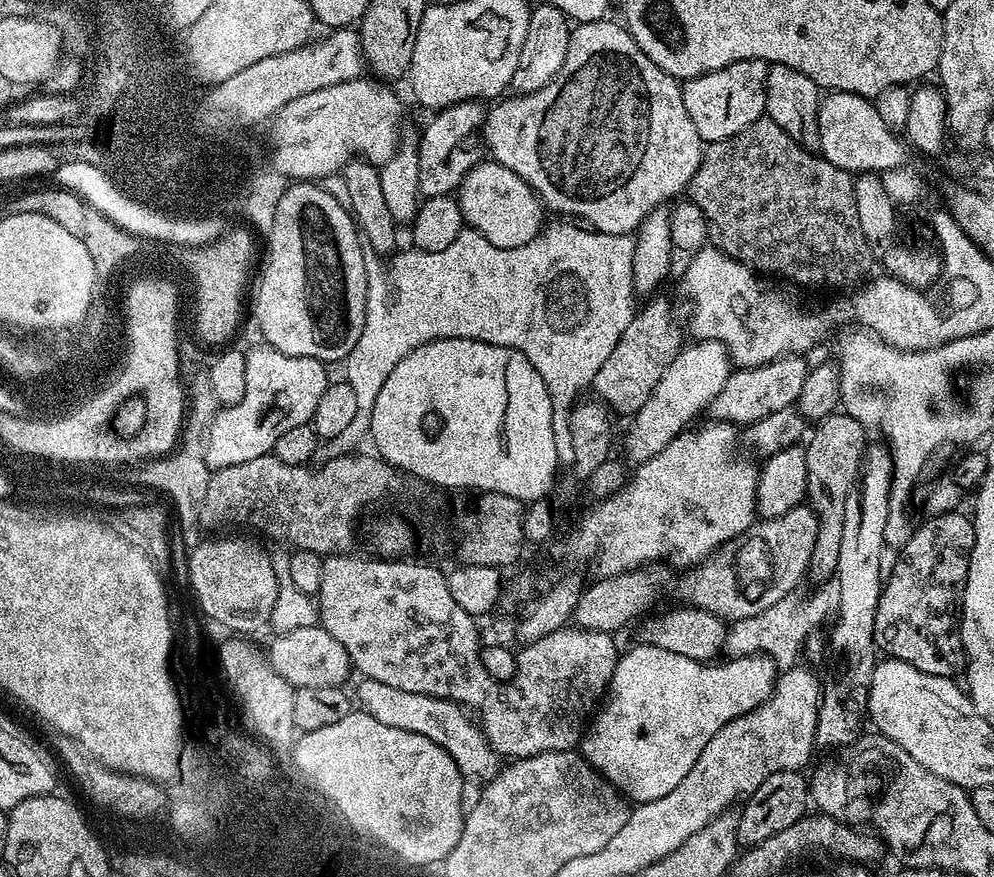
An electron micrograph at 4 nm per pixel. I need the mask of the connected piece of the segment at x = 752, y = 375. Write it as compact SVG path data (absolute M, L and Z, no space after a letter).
M800 354L779 356L777 360L757 368L733 371L732 375L726 378L726 386L718 390L716 397L707 406L709 417L714 420L726 420L737 426L747 426L758 422L758 418L766 414L774 414L774 410L793 407L799 401L802 382L806 382L810 371L810 364L804 359Z

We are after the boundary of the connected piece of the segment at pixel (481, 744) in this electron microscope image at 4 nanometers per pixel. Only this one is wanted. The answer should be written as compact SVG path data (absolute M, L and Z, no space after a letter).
M361 679L356 688L355 699L360 699L359 707L369 712L382 726L395 726L398 730L410 730L412 734L422 734L430 742L438 742L454 758L461 776L487 782L500 773L501 757L497 756L490 742L484 737L479 723L470 715L468 709L453 700L434 698L430 694L410 694L410 690L398 690L395 686L386 686L386 682Z

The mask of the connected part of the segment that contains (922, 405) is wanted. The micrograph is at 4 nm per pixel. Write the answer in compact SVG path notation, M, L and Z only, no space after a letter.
M853 327L840 338L839 396L841 409L866 428L879 428L882 437L892 454L892 493L890 494L890 510L886 518L884 542L889 549L896 550L903 546L910 535L908 516L904 511L908 508L908 499L912 496L912 487L920 476L920 471L928 464L928 459L939 450L940 444L947 440L956 440L964 432L964 420L960 416L939 416L948 414L954 408L954 388L952 376L957 372L976 368L976 360L948 360L950 343L928 351L902 351L890 346L885 340L877 338L871 331L862 327Z

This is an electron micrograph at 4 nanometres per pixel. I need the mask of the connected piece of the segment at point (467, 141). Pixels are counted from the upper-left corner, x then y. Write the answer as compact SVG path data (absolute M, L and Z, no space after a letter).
M479 99L463 100L449 108L441 108L418 136L418 186L421 197L446 196L457 191L460 181L482 159L477 136L481 131L486 108Z

